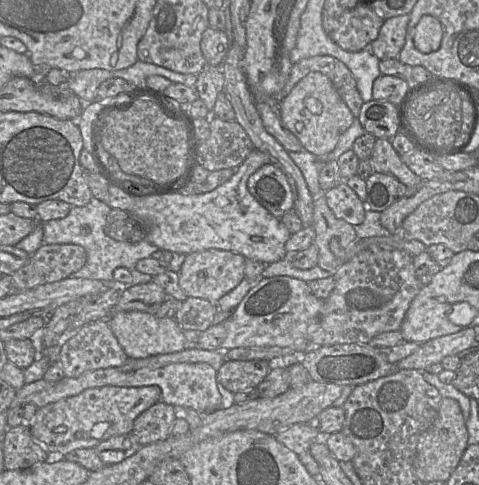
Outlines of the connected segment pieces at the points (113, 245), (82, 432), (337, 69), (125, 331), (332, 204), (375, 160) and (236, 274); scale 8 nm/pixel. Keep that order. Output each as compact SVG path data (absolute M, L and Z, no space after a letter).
M93 196L85 206L72 206L69 214L64 218L41 222L44 244L78 244L86 250L85 265L70 277L112 280L117 268L133 269L138 261L152 257L152 253L158 250L157 246L146 239L146 231L145 238L139 242L117 241L107 236L104 227L111 210L112 208L105 202Z
M154 385L89 388L75 396L38 408L28 427L32 436L48 452L58 452L65 456L76 449L95 448L109 438L131 433L134 420L159 402L161 394L161 389Z
M329 55L304 58L293 64L281 95L289 93L310 72L321 72L326 75L333 83L353 116L359 119L360 110L364 102L357 89L356 80L343 62Z
M121 311L109 317L109 325L129 358L147 358L160 354L179 352L189 348L189 342L184 335L184 331L175 318L161 318L155 314L143 311Z
M345 183L325 192L326 202L334 215L356 226L365 219L365 202Z
M377 138L370 159L373 172L391 174L407 188L416 186L422 180L402 162L391 139Z
M208 249L186 255L179 273L179 285L188 297L198 297L217 303L245 278L246 258L232 251Z

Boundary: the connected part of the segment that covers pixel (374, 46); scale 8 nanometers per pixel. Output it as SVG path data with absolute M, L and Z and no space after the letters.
M408 14L385 19L377 38L370 44L370 51L379 60L398 58L406 42L409 22Z

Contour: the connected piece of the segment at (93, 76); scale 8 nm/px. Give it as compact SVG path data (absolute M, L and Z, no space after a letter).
M100 68L69 72L67 85L79 97L83 111L95 101L98 87L105 80L112 78L112 72Z

